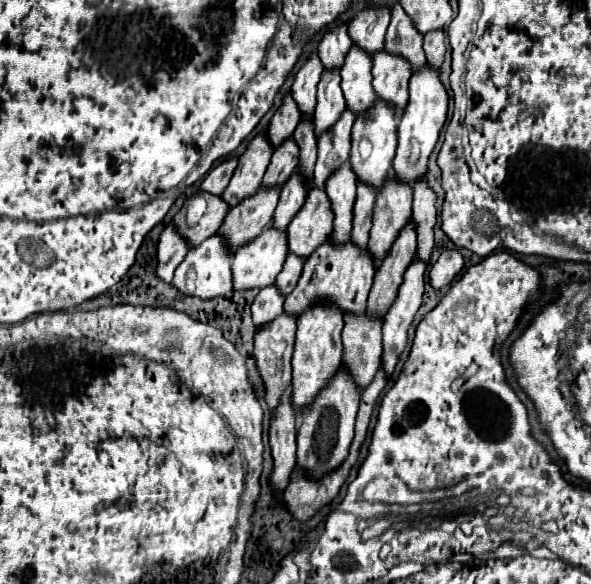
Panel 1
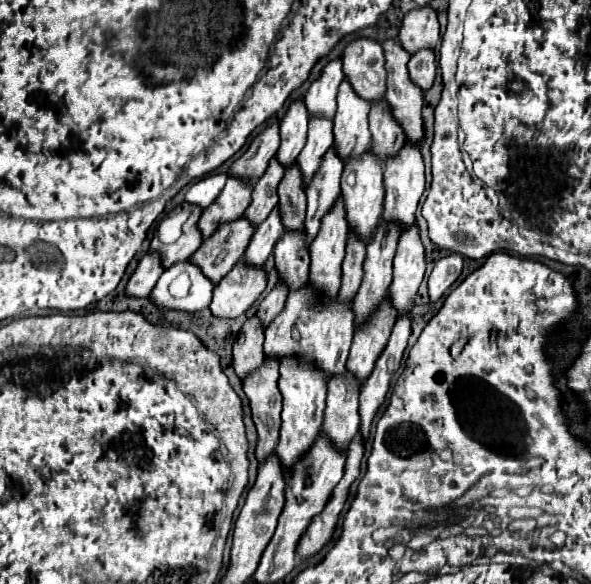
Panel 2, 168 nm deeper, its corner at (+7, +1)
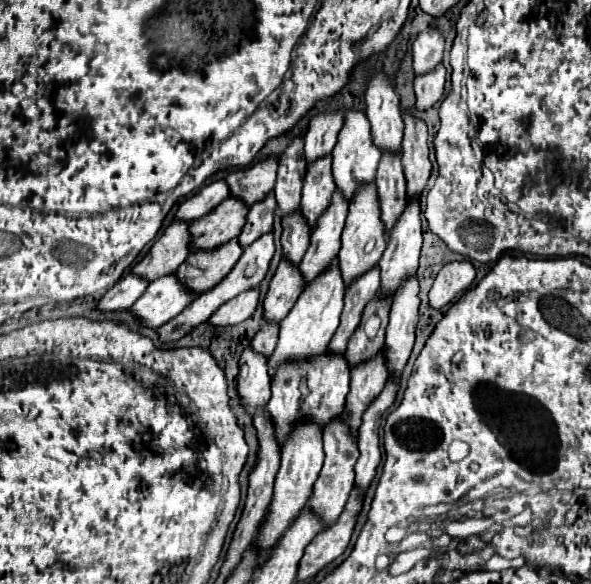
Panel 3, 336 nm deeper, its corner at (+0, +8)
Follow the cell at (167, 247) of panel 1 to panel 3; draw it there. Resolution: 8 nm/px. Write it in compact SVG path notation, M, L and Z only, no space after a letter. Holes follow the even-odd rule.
M130 272L114 288L110 288L106 292L106 296L98 302L96 308L104 310L104 312L116 312L116 310L130 308L134 304L134 300L138 300L138 296L142 296L142 292L148 284L150 284L148 280L142 280L142 276L134 276Z

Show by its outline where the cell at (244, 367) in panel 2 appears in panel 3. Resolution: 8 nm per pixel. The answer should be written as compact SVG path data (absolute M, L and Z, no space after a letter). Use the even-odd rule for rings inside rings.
M250 344L244 348L242 356L240 356L240 374L238 374L238 394L244 402L244 406L248 408L248 412L254 412L256 408L266 408L268 400L270 400L270 376L268 376L268 358L266 356L258 356L258 352L254 352L254 348L250 348Z

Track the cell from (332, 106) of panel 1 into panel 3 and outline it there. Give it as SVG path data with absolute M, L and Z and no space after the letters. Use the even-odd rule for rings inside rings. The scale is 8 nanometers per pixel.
M322 156L322 160L314 160L314 164L308 164L306 168L300 210L312 228L318 216L324 212L324 208L328 208L330 196L336 188L330 172L330 164L332 164L332 156Z

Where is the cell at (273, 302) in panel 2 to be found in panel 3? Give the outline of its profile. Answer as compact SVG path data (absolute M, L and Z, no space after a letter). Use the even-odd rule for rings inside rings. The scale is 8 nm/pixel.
M264 320L252 340L254 350L262 352L264 356L272 356L276 342L278 342L278 328L280 328L280 324L274 324L272 320Z

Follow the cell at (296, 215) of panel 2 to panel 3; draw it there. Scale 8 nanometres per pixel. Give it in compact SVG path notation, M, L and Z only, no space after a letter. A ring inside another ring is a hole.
M294 212L294 216L282 216L282 248L284 256L298 264L310 244L310 228L302 224L302 212Z

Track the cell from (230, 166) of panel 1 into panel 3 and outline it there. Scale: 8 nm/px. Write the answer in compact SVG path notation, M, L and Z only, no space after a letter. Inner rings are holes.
M224 180L210 182L210 184L202 186L196 194L192 194L190 198L186 198L180 204L180 208L176 212L176 218L186 220L186 222L192 222L198 216L208 214L212 208L216 208L228 196L230 196L230 192L226 192L226 182Z

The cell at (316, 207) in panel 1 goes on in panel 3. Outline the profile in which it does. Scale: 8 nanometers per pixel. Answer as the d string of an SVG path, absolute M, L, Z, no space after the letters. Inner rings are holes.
M282 260L272 278L270 290L264 298L264 318L280 322L290 312L290 308L302 294L304 286L306 286L306 280L300 268L296 264L284 264Z

